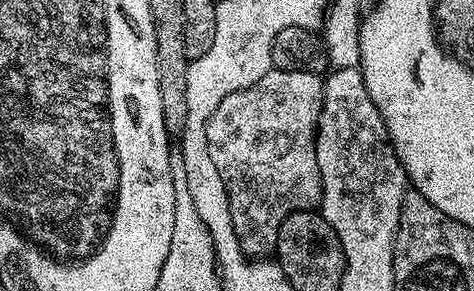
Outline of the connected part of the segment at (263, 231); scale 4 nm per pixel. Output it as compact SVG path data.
M272 72L261 76L259 84L249 84L249 88L237 90L229 96L225 96L225 100L221 100L221 104L217 104L217 112L213 112L213 116L209 116L205 128L207 151L213 164L217 164L217 172L221 172L221 180L225 184L225 192L229 196L229 216L233 216L233 232L237 232L237 240L241 244L241 248L251 258L267 258L274 255L277 248L277 232L281 232L283 221L294 210L310 210L318 207L321 200L323 189L315 155L315 132L319 124L319 113L323 107L324 81L324 75L319 72Z

